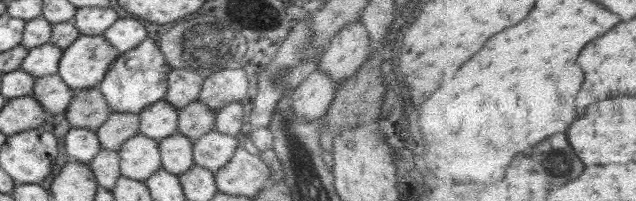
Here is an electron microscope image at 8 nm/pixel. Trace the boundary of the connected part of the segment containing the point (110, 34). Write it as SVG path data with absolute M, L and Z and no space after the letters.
M119 18L104 31L103 37L120 53L136 48L146 37L144 26L138 20Z

